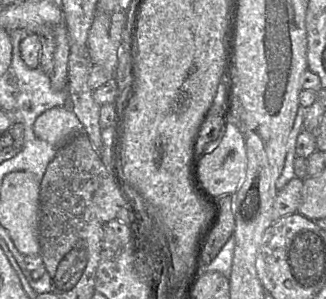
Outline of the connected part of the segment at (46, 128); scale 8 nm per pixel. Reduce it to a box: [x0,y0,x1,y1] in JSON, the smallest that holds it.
[33,106,84,146]

